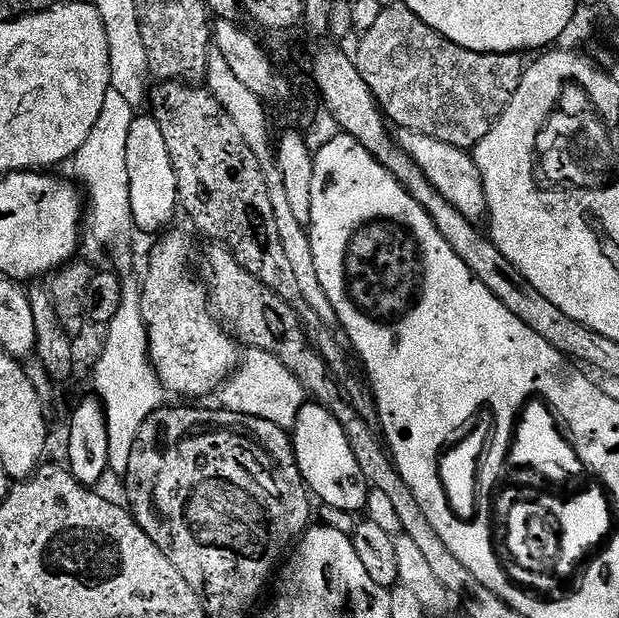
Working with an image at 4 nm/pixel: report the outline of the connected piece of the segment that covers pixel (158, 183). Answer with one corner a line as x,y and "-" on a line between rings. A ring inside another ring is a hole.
136,115
129,128
126,143
126,169
129,170
129,199
132,203
134,227
143,232
159,234
168,227
179,208
179,191
177,190
177,174
173,174
173,162
169,162
169,149
165,147
165,137
161,134
161,126
155,121
154,115

